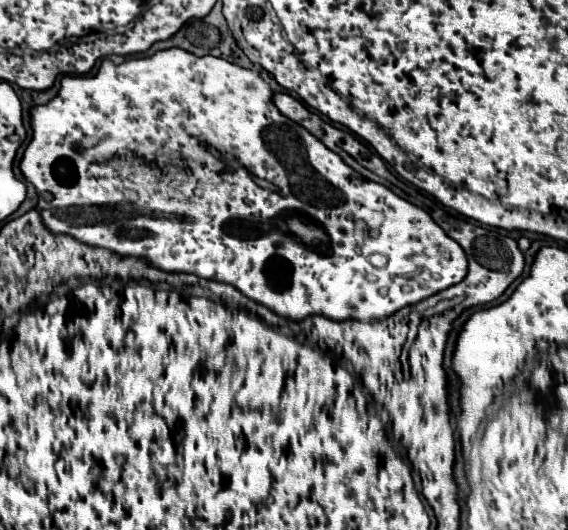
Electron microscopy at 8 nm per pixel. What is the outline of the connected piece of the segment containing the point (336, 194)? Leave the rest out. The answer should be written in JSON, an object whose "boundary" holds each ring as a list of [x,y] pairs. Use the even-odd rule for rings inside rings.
{"boundary":[[[168,48],[168,50],[156,52],[154,56],[122,62],[120,66],[114,64],[112,60],[104,60],[100,64],[100,70],[96,72],[96,76],[64,76],[60,88],[62,86],[64,86],[64,90],[58,92],[56,98],[52,98],[44,106],[34,106],[30,110],[32,140],[20,162],[22,176],[30,184],[34,184],[38,196],[42,198],[42,200],[38,200],[34,210],[40,214],[42,224],[48,230],[52,230],[54,234],[70,234],[72,238],[76,238],[82,244],[88,244],[94,248],[106,248],[120,256],[136,256],[136,258],[148,260],[150,264],[154,264],[156,268],[160,268],[164,272],[188,272],[188,274],[196,274],[196,276],[202,276],[208,280],[232,284],[250,300],[254,300],[254,302],[274,310],[278,316],[284,316],[290,320],[302,320],[310,314],[328,316],[332,320],[360,320],[360,322],[382,320],[382,318],[398,312],[404,306],[418,304],[418,302],[462,282],[468,274],[468,260],[466,260],[464,250],[432,220],[432,216],[428,212],[424,212],[422,208],[396,196],[392,190],[388,190],[382,184],[366,182],[354,168],[350,168],[324,142],[320,142],[314,134],[304,130],[304,126],[286,118],[272,102],[272,96],[274,96],[272,86],[256,70],[246,70],[242,66],[230,64],[228,60],[222,60],[216,56],[194,56],[182,48]],[[304,154],[310,156],[310,162],[306,162],[306,164],[300,162],[300,156],[304,156]],[[132,158],[154,160],[162,170],[146,168],[138,160],[132,160]],[[132,192],[138,196],[136,202],[132,202],[132,198],[126,196]],[[288,214],[306,214],[306,216],[312,216],[312,220],[316,220],[316,224],[320,222],[322,224],[320,228],[324,228],[326,236],[330,238],[330,250],[336,248],[336,252],[328,252],[328,254],[316,252],[316,250],[296,242],[292,234],[282,232],[278,228],[278,222],[282,220],[282,216],[288,216]],[[280,238],[284,238],[284,244],[276,244],[276,240],[280,240]],[[372,254],[382,254],[386,258],[386,264],[374,266],[368,260],[368,256],[372,256]]]}

